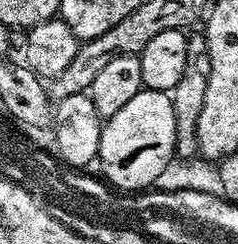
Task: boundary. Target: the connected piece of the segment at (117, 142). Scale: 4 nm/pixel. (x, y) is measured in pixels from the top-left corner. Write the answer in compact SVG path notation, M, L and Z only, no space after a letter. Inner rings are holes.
M143 88L116 116L105 119L97 161L102 162L105 181L126 192L145 191L166 170L170 158L175 157L176 120L172 116L170 95L165 90Z

